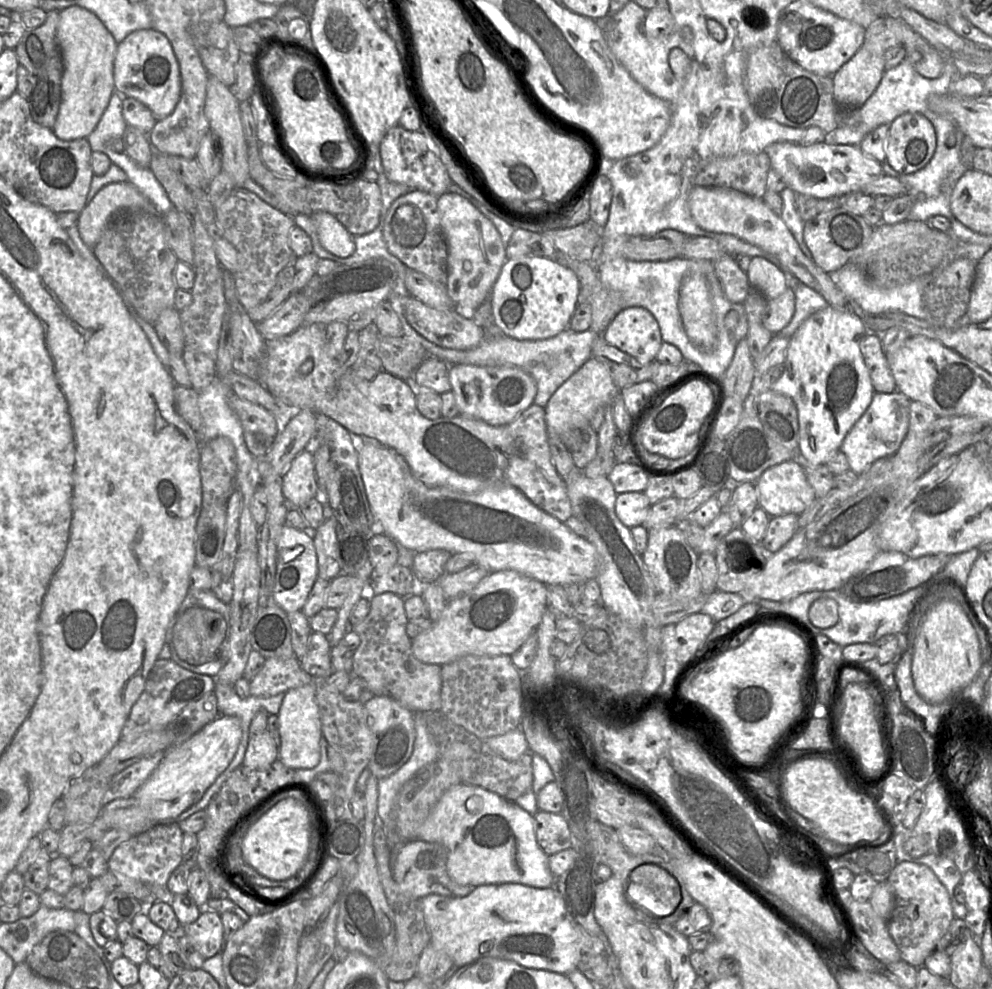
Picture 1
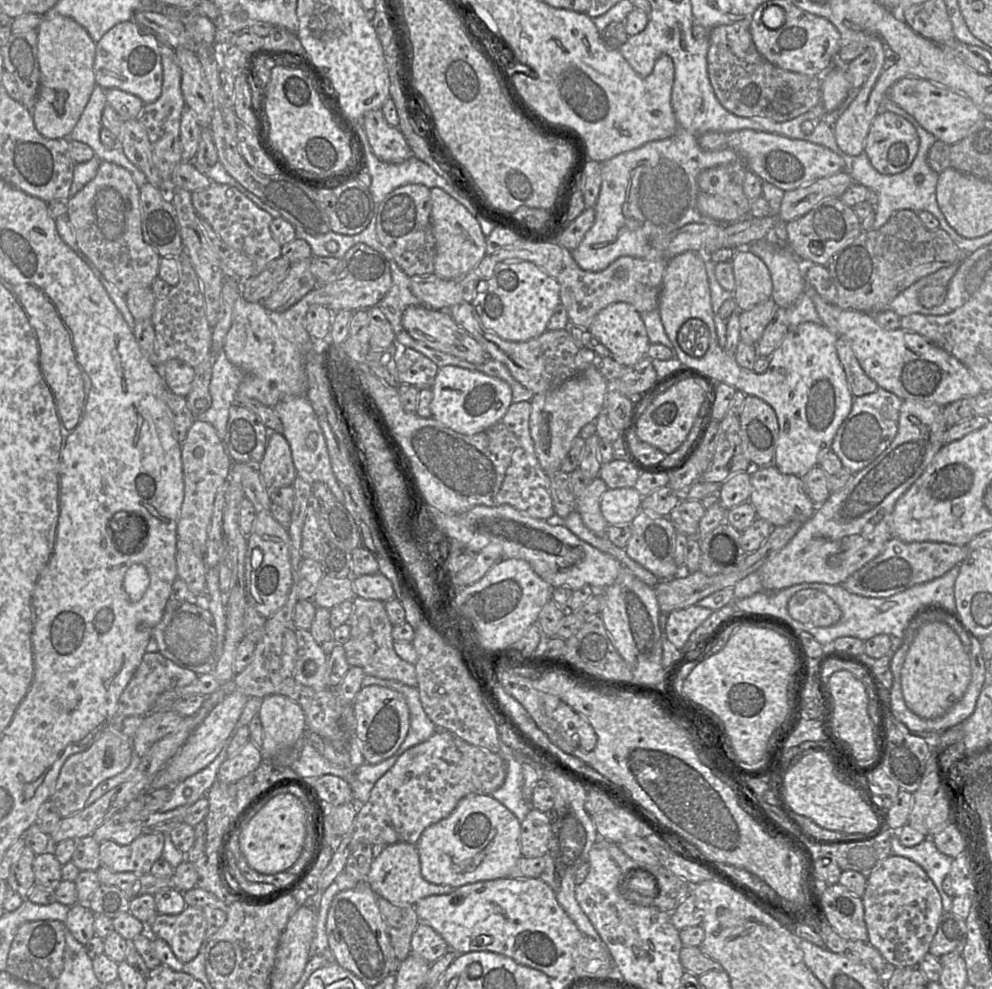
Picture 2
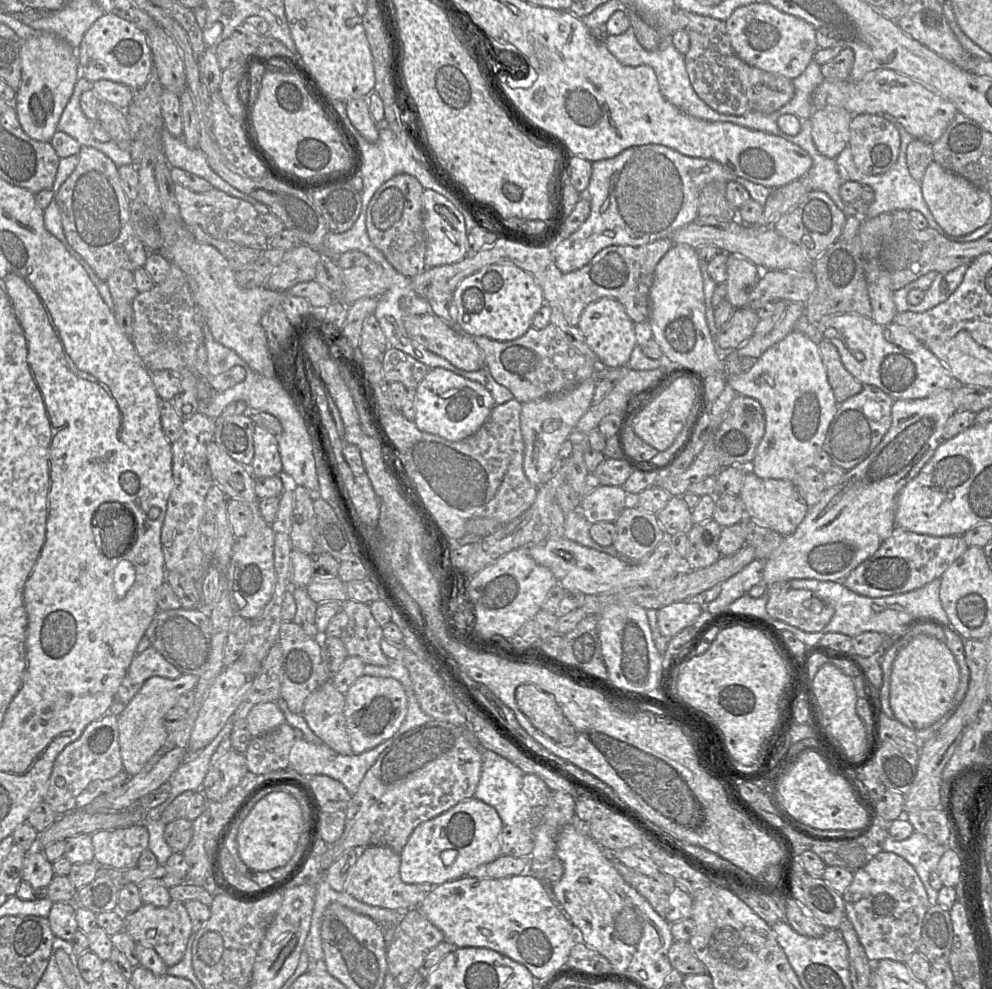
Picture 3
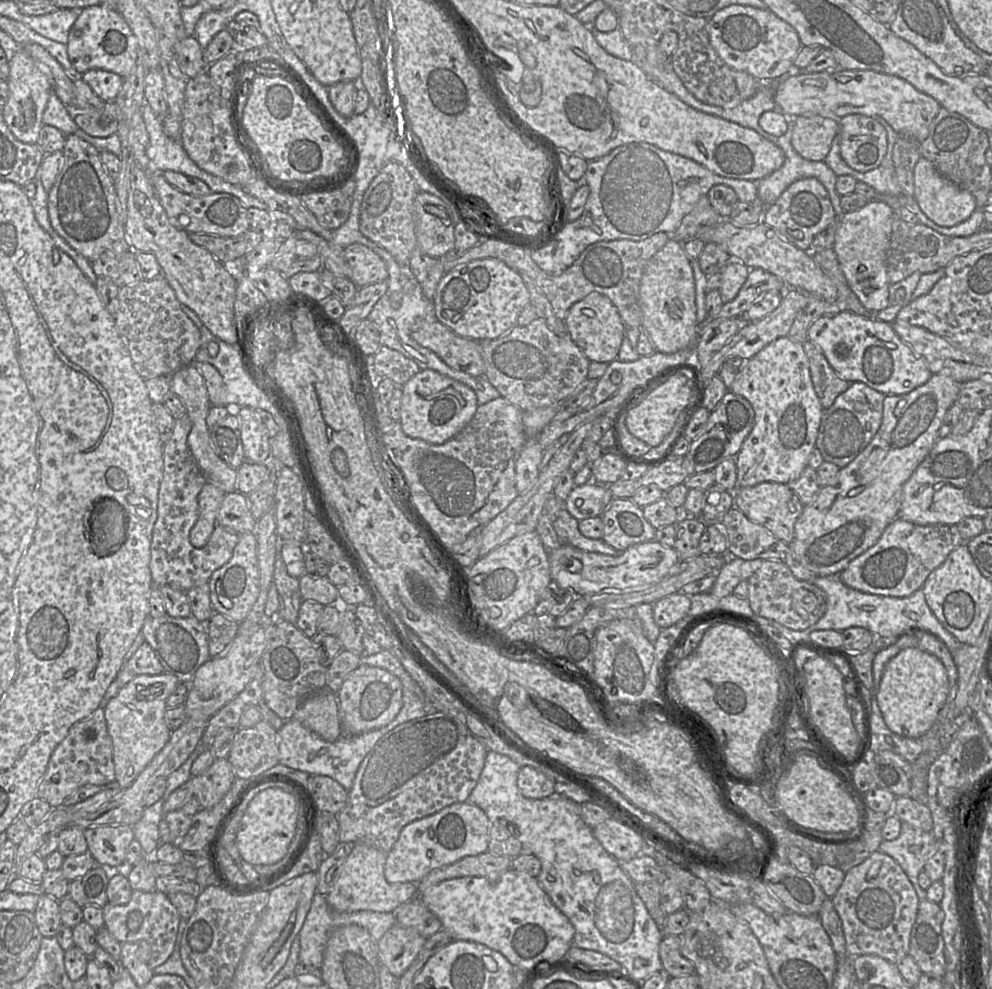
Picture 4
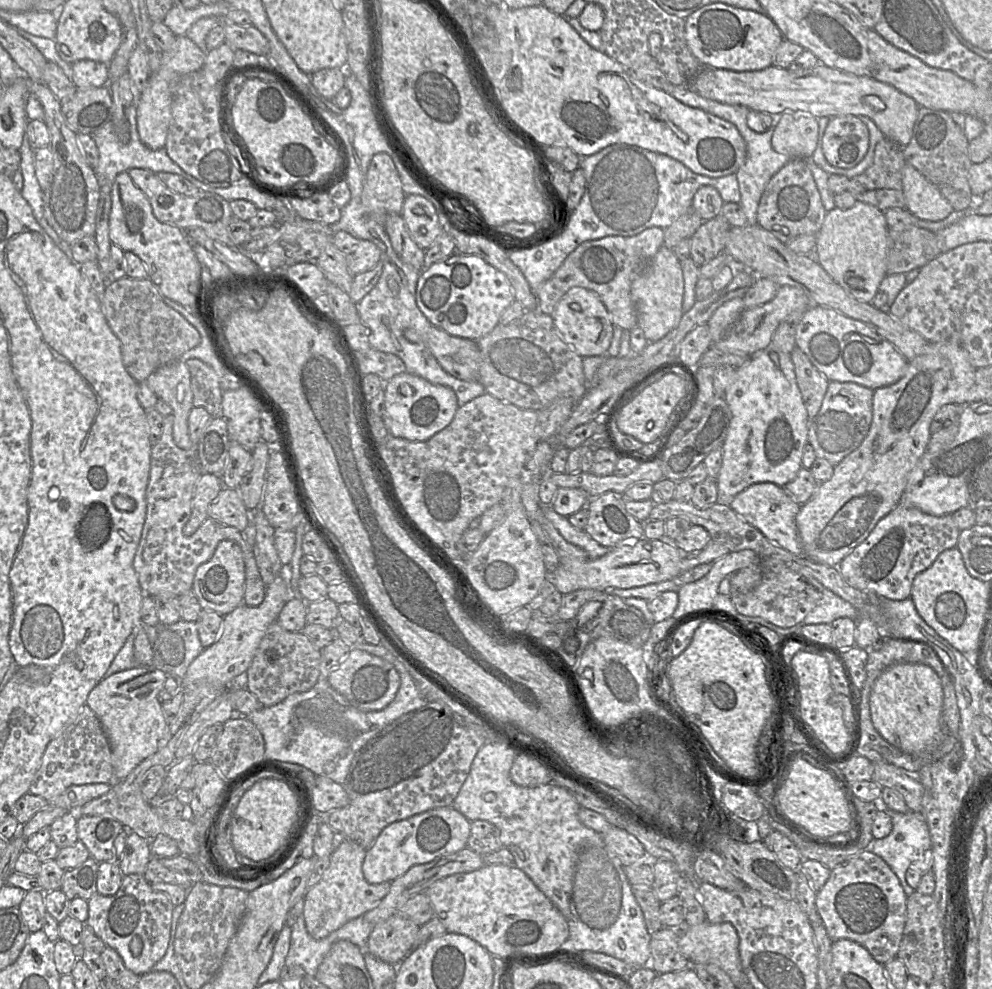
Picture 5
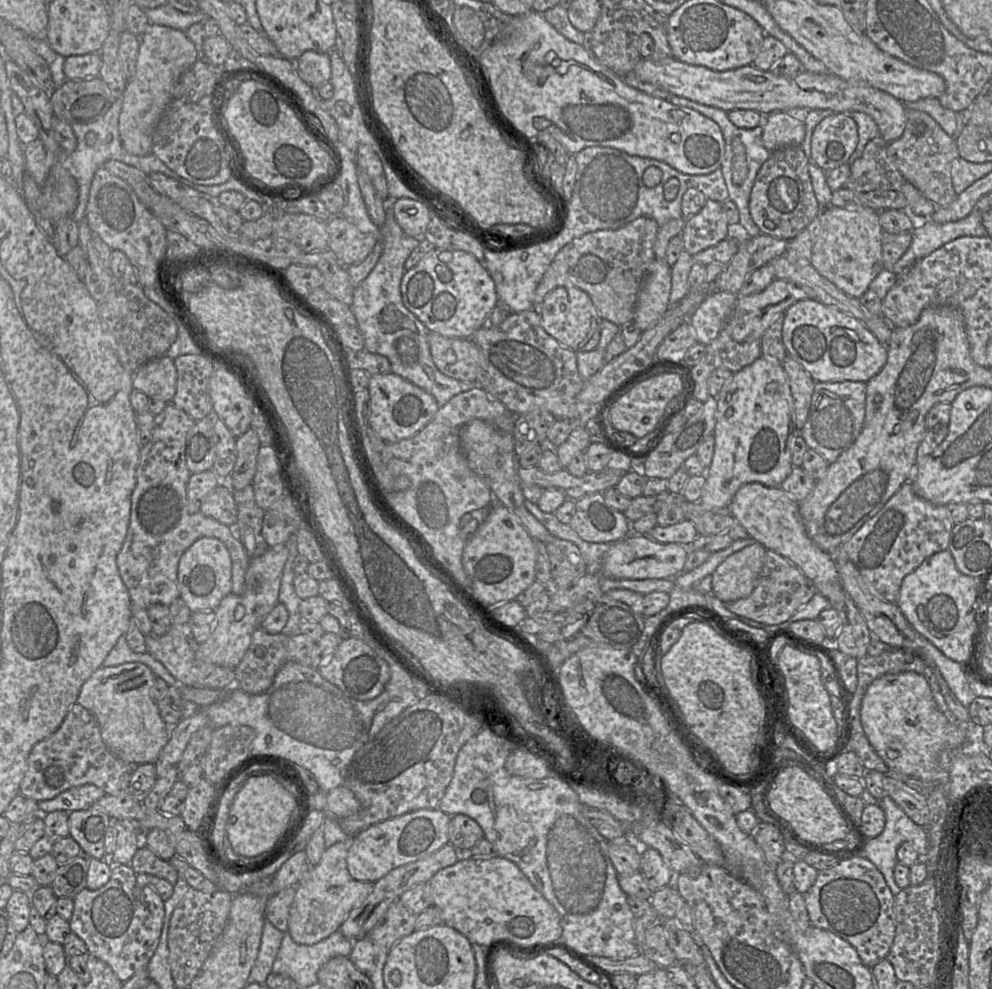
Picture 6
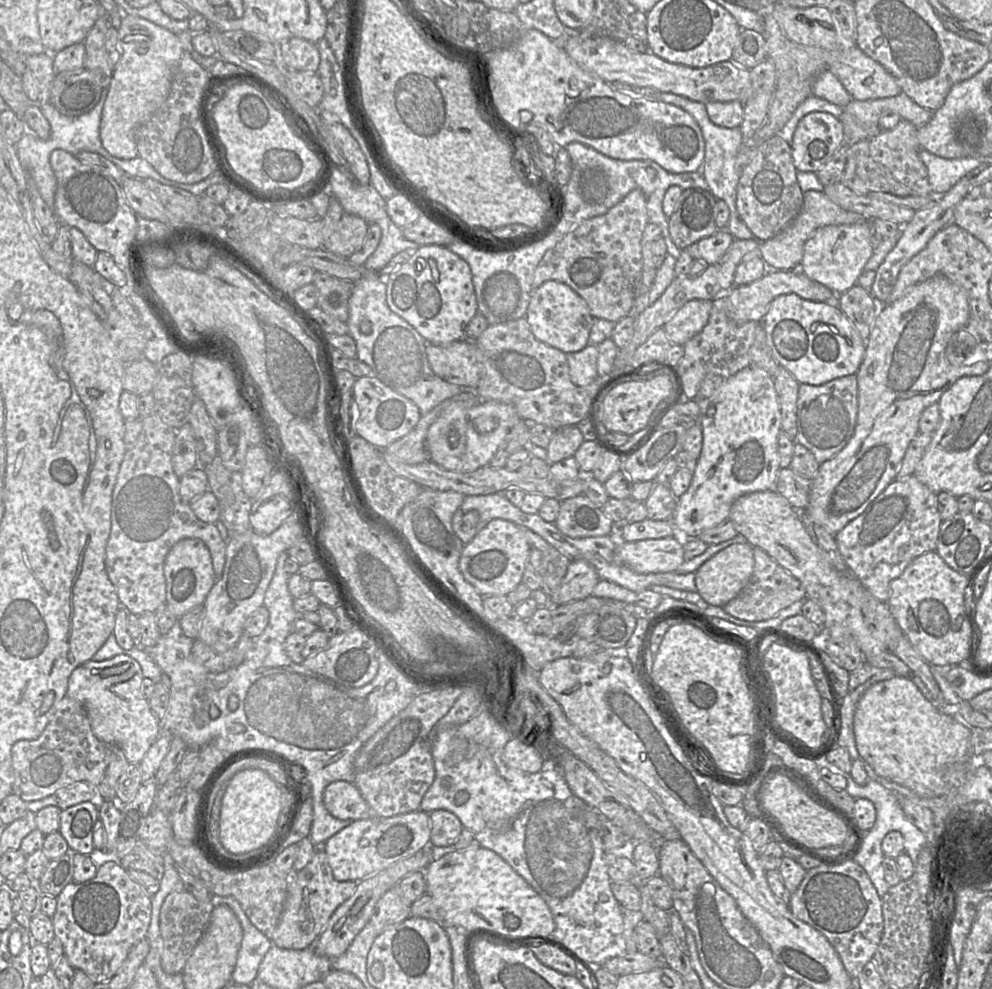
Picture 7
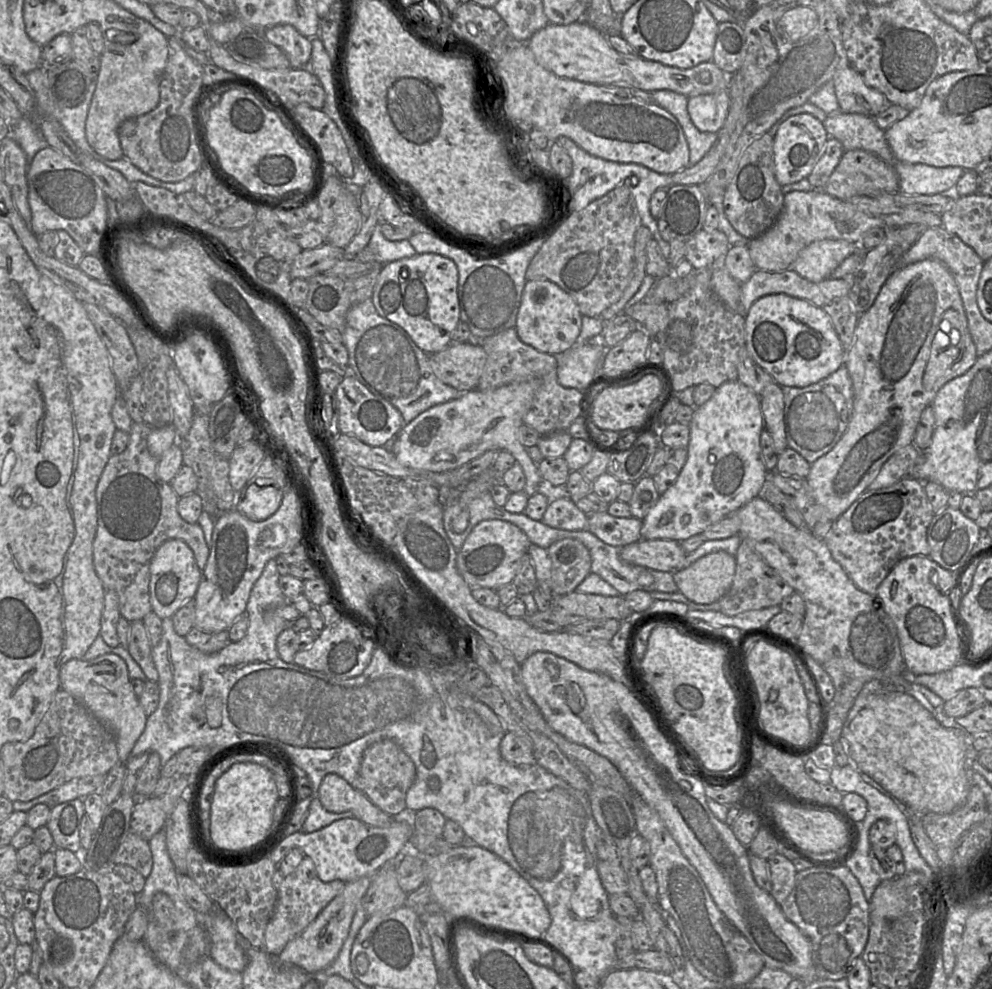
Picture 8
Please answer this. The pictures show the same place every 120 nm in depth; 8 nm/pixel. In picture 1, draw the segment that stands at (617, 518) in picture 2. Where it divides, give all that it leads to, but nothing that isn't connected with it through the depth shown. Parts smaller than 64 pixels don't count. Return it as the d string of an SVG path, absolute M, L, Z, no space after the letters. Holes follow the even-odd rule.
M626 492L617 494L615 513L627 527L643 525L648 516L650 502L644 492Z

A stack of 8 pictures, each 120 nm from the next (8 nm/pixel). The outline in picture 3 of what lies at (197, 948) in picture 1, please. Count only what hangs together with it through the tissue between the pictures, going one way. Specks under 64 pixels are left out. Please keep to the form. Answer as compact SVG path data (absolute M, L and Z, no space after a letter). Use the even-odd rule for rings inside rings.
M172 900L167 907L144 903L137 911L123 914L124 931L129 933L136 943L152 947L168 967L174 966L182 960L188 940L194 934L191 919L183 903Z

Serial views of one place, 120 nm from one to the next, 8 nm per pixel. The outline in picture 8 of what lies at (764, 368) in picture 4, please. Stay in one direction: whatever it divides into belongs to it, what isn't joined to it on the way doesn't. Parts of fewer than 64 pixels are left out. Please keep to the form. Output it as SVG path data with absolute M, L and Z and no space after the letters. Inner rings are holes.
M738 380L716 388L712 397L696 407L689 423L690 438L687 461L675 483L660 495L657 503L642 519L641 537L646 540L666 539L681 542L703 533L709 526L729 514L735 513L748 501L757 497L768 471L761 459L760 435L764 429L760 396Z

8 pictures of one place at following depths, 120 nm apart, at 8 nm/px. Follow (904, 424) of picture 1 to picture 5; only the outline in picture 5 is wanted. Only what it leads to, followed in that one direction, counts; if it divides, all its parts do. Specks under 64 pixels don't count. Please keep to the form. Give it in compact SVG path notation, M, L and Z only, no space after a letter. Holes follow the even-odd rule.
M829 382L818 413L808 421L808 443L817 457L833 466L856 450L867 436L873 419L873 390L852 382Z

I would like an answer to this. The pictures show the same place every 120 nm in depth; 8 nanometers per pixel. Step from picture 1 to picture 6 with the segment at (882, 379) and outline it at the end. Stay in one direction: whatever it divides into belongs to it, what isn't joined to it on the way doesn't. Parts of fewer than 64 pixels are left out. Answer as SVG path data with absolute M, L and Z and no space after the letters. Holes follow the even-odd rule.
M786 356L781 363L788 379L793 400L793 424L801 430L807 420L811 398L816 382L793 358Z

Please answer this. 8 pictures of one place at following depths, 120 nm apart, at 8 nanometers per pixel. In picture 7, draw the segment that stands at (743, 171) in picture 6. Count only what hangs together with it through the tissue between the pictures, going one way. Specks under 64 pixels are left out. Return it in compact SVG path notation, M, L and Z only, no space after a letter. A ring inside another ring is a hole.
M662 92L662 102L679 107L689 113L699 125L705 141L705 157L700 171L707 182L710 193L716 198L724 201L729 209L729 220L726 226L734 239L752 240L756 239L755 235L747 228L740 219L736 211L736 193L743 169L737 162L737 155L743 144L742 133L739 128L724 128L715 125L709 118L706 107L700 102L696 102L673 93Z

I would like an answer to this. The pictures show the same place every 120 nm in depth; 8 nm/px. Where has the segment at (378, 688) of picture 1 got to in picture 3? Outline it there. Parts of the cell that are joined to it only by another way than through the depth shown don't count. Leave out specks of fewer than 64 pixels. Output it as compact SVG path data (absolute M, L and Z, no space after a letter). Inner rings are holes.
M348 599L342 603L341 610L347 616L346 627L340 636L347 655L358 657L364 664L387 666L391 660L384 655L380 648L380 641L383 639L382 627L373 618L368 604Z

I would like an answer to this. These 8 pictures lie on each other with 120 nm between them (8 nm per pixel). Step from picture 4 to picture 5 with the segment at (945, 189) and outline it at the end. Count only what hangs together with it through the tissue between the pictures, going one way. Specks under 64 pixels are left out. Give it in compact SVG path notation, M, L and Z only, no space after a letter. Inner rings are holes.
M910 164L903 169L902 183L905 209L917 218L936 222L954 211L937 186Z

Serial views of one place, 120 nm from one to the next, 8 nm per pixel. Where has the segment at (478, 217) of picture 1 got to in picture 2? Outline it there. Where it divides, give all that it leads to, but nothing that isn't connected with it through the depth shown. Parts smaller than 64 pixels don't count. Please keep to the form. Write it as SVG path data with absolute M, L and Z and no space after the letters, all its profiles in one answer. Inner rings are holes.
M430 189L430 197L430 223L436 244L434 273L445 279L463 276L474 269L486 255L486 236L467 209L442 189Z

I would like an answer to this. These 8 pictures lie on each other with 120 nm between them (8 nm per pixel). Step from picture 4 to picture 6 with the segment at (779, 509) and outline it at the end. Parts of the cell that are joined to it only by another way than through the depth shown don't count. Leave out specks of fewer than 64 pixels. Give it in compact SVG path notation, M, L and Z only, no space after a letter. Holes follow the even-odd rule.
M753 482L741 486L732 498L729 506L730 513L744 527L750 538L772 550L797 566L801 572L815 585L817 592L831 603L831 607L842 610L844 607L845 590L840 576L829 554L818 547L808 536L799 513L799 503L780 487L767 487L761 483Z

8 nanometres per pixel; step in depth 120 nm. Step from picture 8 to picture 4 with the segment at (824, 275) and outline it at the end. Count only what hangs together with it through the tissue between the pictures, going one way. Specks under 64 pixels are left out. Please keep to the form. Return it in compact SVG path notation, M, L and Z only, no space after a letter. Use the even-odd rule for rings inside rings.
M868 201L861 209L844 212L835 223L835 251L847 283L862 305L873 314L890 306L886 259L894 210L881 201Z

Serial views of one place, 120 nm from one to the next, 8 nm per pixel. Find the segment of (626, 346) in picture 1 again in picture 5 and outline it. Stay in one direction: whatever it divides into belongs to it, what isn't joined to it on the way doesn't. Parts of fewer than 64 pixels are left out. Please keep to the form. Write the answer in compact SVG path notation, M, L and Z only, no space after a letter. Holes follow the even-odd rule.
M582 287L571 288L558 301L551 317L564 341L582 358L607 353L613 336L614 324L604 303L592 290Z

